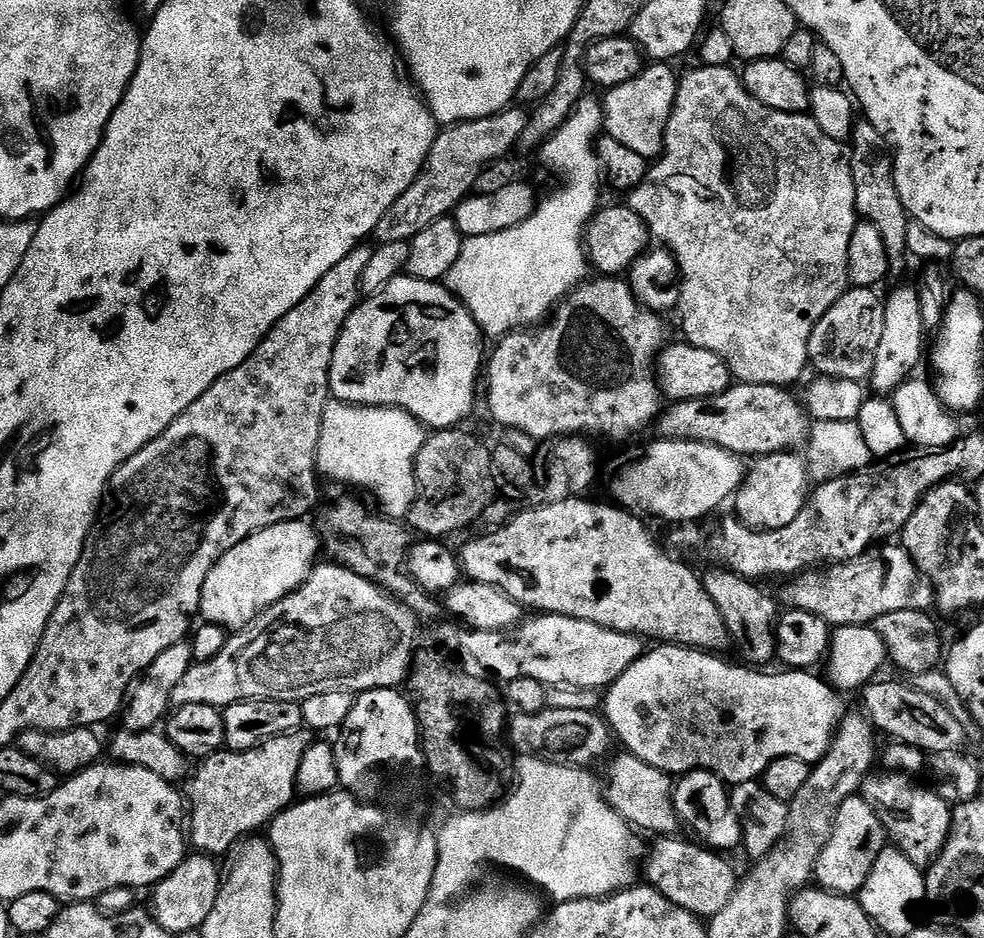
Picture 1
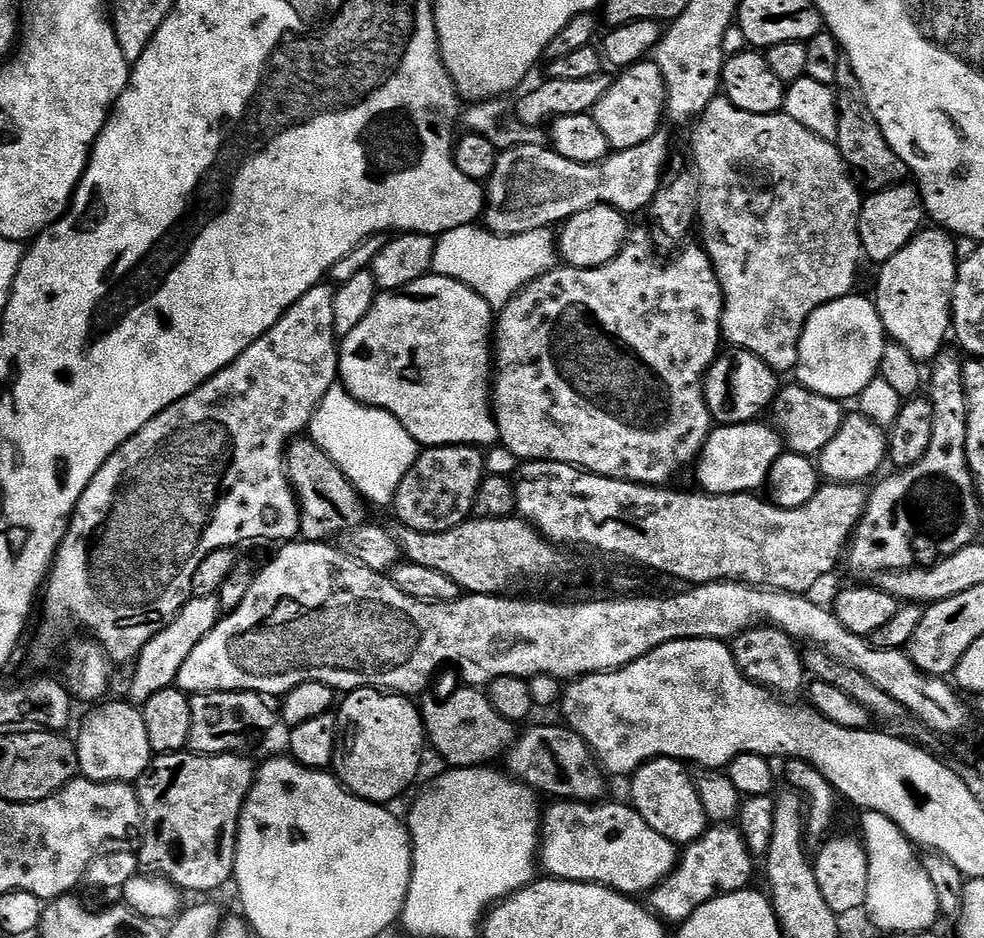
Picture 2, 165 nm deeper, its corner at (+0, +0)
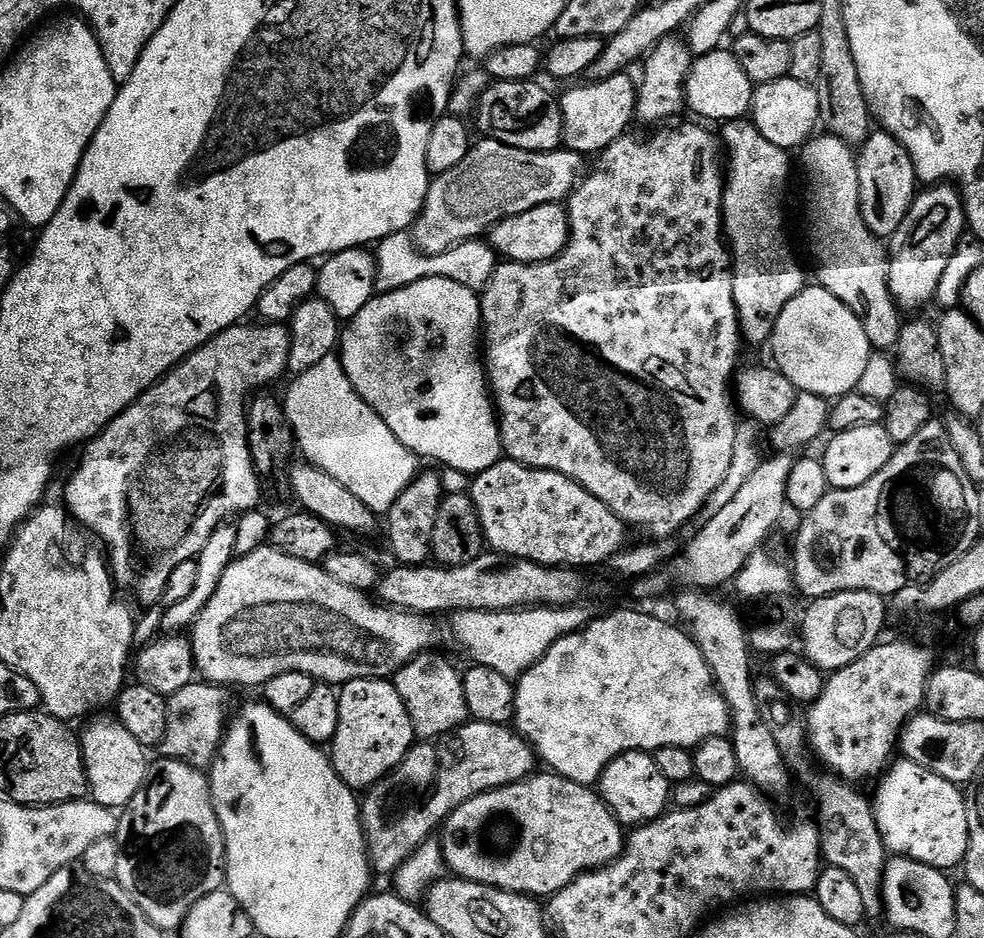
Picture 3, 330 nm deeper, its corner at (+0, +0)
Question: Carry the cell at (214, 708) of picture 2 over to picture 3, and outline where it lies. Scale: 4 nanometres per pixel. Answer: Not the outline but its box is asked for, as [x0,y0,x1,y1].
[158,682,230,770]

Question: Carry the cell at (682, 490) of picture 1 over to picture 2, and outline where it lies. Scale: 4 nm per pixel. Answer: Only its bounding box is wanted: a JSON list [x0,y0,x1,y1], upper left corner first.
[695,422,786,496]

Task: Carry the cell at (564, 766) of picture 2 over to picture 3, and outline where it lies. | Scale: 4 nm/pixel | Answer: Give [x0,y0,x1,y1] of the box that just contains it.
[360,719,538,874]

